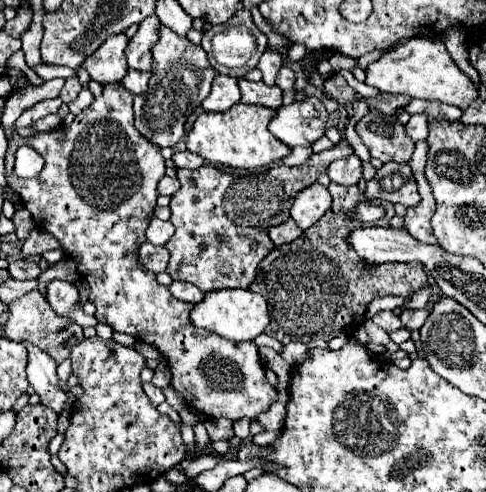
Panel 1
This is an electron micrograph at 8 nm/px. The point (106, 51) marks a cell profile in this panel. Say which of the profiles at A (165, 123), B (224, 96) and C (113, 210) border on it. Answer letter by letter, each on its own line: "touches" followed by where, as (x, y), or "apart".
A: apart
B: apart
C: touches (112, 82)

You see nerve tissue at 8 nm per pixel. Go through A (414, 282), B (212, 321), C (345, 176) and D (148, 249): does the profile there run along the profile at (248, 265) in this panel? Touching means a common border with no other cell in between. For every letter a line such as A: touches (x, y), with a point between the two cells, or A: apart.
A: touches (258, 264)
B: touches (227, 288)
C: touches (335, 159)
D: touches (169, 257)

